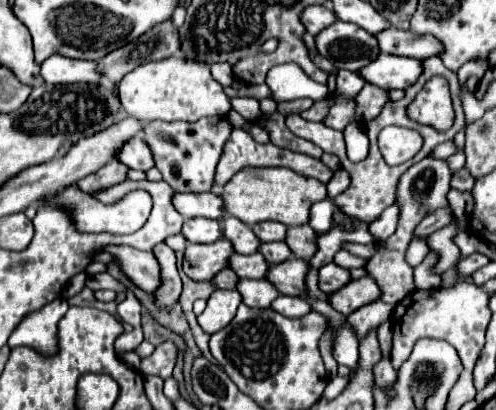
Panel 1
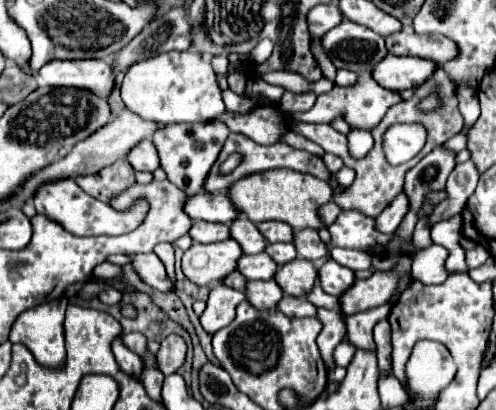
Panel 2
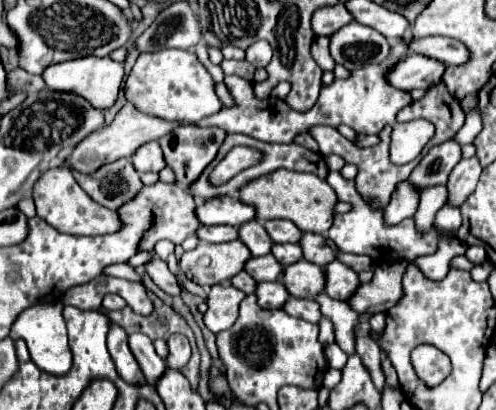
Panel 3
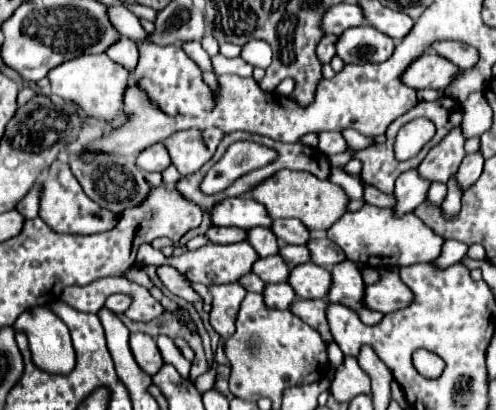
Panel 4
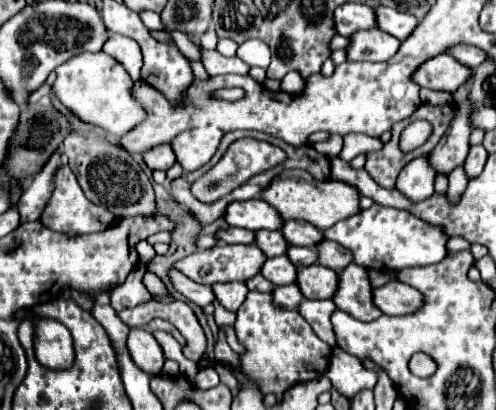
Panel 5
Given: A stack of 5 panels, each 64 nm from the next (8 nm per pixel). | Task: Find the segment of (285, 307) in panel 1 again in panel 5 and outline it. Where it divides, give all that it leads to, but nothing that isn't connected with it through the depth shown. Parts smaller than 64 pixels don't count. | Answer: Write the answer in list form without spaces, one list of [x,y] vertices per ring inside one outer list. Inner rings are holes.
[[[304,300],[304,304],[300,304],[298,310],[320,336],[320,340],[328,342],[330,346],[336,346],[336,334],[330,322],[332,312],[336,310],[336,304],[332,300]]]

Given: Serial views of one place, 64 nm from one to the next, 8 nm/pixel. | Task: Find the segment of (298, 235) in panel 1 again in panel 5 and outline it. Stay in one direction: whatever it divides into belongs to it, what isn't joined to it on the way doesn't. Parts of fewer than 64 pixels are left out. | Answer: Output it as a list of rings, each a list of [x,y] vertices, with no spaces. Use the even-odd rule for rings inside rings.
[[[324,240],[324,244],[320,244],[320,248],[316,248],[316,250],[320,252],[318,264],[328,266],[336,272],[340,272],[348,264],[352,264],[352,252],[348,248],[342,248],[340,244],[336,244],[332,240]]]

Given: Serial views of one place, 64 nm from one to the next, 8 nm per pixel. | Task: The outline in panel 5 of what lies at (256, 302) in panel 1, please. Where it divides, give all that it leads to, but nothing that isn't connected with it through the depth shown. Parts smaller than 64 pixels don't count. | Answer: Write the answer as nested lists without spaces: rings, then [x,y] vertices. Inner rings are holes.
[[[288,284],[288,286],[276,286],[274,292],[274,304],[276,306],[282,306],[282,308],[288,308],[288,310],[296,310],[302,302],[302,292],[300,288],[296,288],[296,284]]]

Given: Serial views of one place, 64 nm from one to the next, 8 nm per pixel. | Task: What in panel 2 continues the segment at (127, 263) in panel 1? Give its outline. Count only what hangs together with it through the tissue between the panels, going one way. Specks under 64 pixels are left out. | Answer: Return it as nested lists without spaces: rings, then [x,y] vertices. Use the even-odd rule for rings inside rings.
[[[136,254],[132,256],[132,266],[138,270],[140,278],[150,284],[152,288],[160,292],[170,292],[172,282],[166,274],[164,264],[160,264],[160,258],[156,254]]]

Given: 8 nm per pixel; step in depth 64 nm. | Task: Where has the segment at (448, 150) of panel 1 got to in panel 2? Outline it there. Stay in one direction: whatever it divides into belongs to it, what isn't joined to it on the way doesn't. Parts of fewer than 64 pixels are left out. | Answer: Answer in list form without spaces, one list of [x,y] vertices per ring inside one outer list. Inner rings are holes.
[[[466,130],[466,132],[456,134],[456,136],[454,136],[454,138],[450,138],[444,146],[446,146],[446,148],[450,148],[450,150],[454,150],[454,152],[460,152],[460,150],[464,150],[464,148],[466,148],[466,142],[468,142],[468,130]]]

